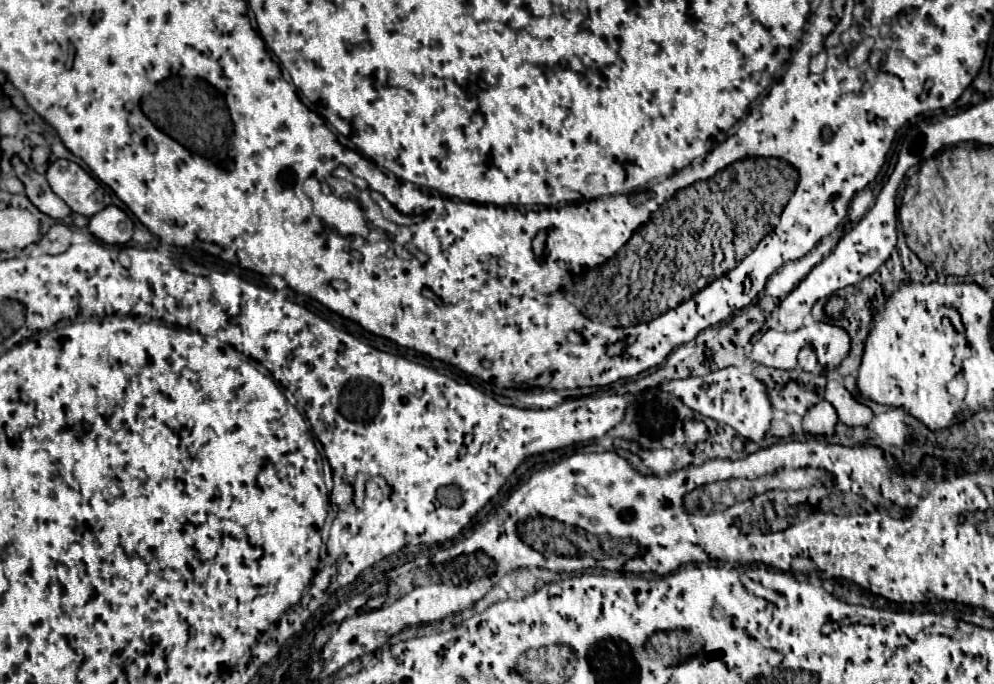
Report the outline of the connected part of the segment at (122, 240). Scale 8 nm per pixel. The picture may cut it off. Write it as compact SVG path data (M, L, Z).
M107 206L101 212L93 214L89 218L89 232L103 240L105 244L117 244L123 246L133 236L133 222L131 218L117 206Z

